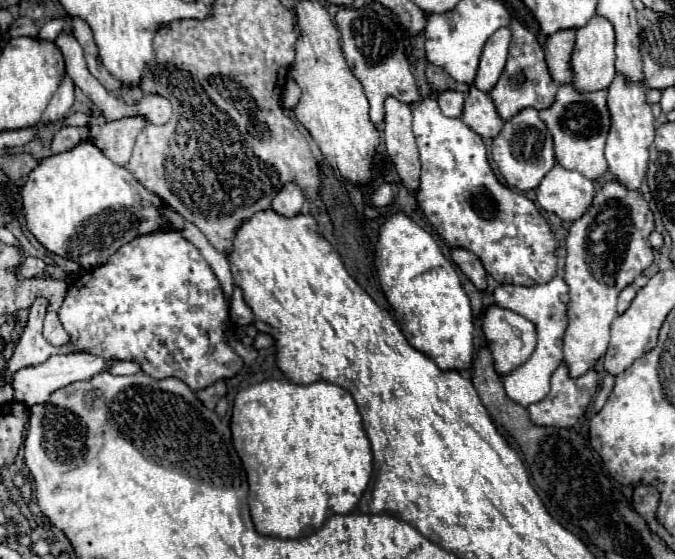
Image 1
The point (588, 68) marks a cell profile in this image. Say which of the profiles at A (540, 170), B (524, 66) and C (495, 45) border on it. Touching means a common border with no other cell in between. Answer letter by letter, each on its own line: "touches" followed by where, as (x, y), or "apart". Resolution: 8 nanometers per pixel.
A: apart
B: apart
C: apart

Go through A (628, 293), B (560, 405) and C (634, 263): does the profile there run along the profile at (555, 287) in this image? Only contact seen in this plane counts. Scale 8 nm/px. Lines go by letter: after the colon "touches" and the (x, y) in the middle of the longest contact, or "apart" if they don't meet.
A: apart
B: touches (549, 388)
C: touches (568, 303)

